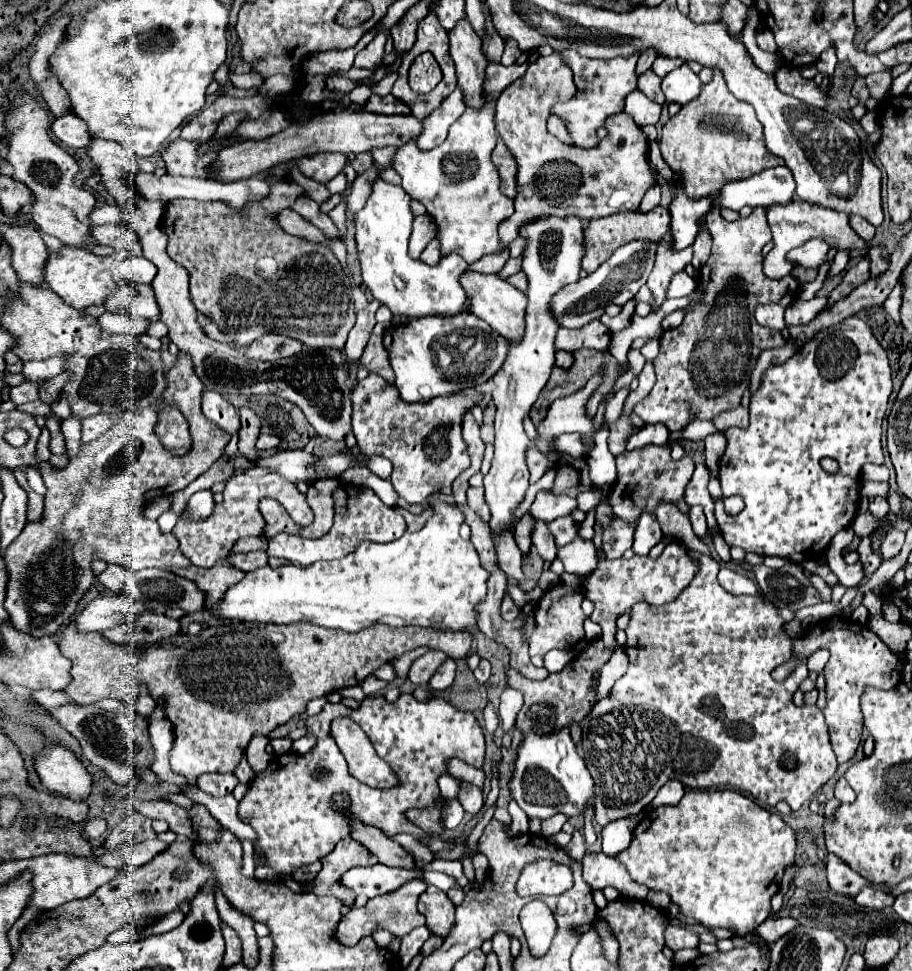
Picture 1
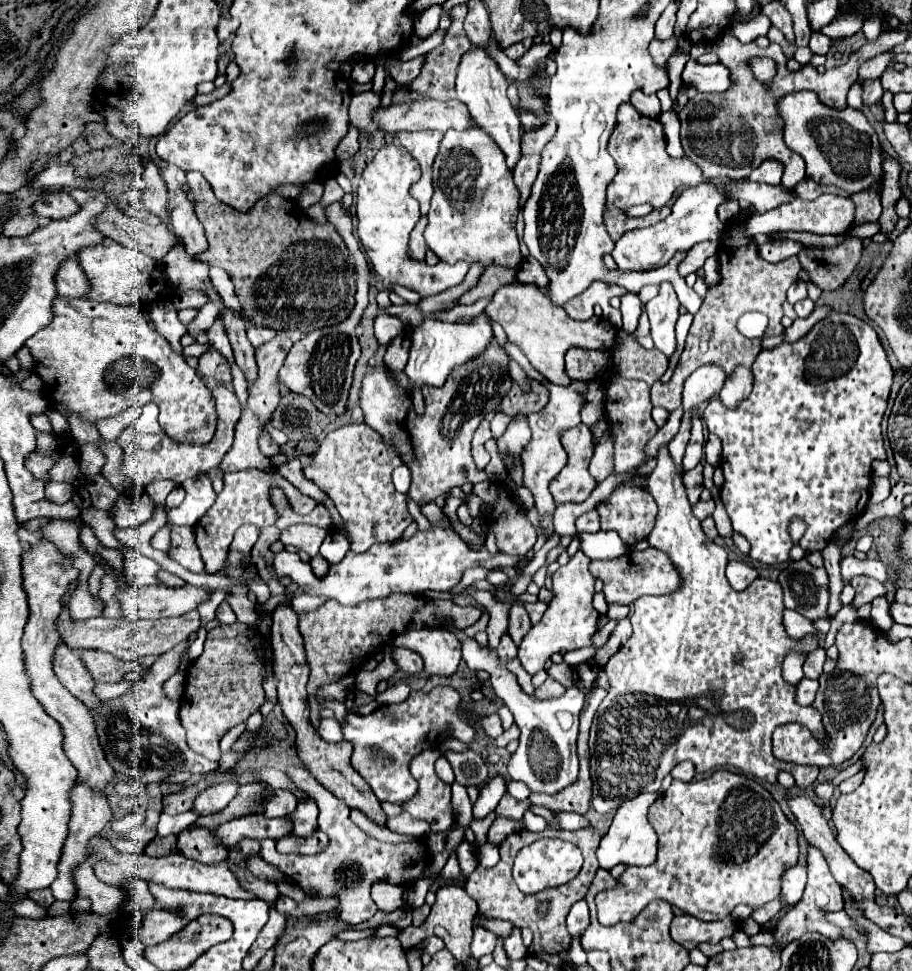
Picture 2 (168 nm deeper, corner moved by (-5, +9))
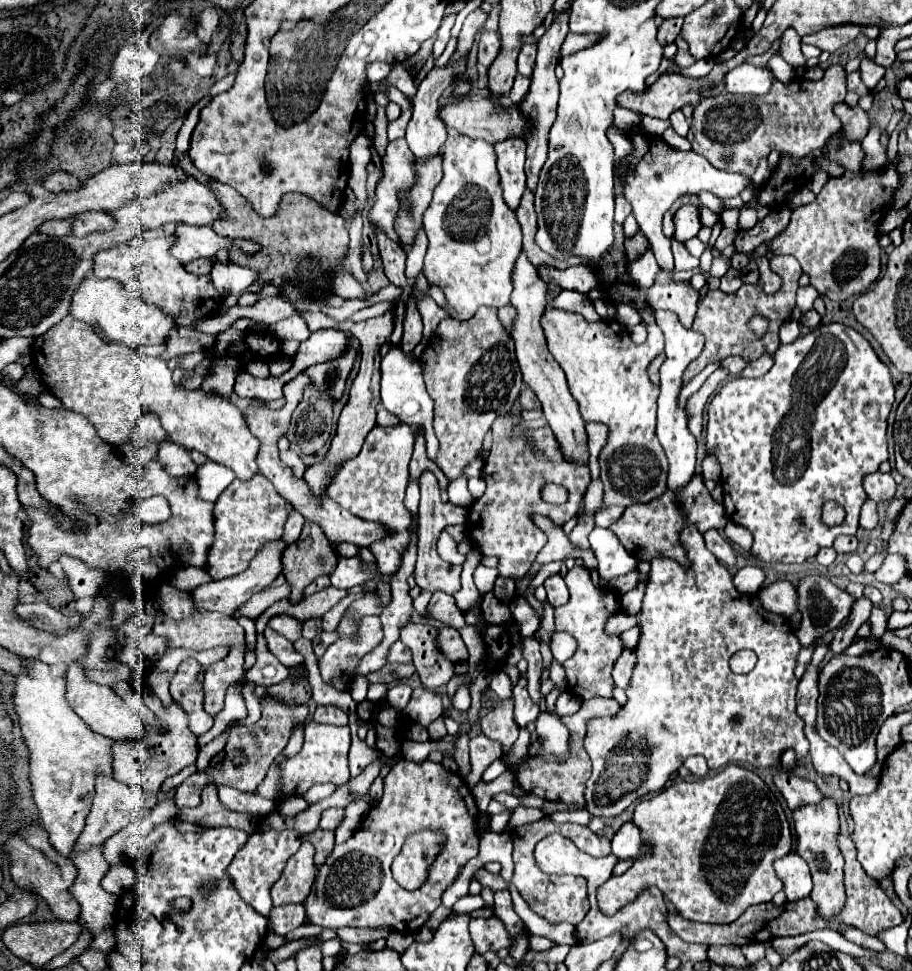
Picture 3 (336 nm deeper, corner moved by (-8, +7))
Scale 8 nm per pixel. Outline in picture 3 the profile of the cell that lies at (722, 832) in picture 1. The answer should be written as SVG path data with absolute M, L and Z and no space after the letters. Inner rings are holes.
M729 765L709 779L677 781L657 795L643 799L635 807L633 823L639 827L645 843L633 867L599 887L597 899L605 915L617 913L643 889L655 885L677 907L681 917L701 923L731 923L741 917L747 907L771 901L773 895L783 889L783 883L775 875L773 861L791 851L789 823L773 791L757 773L745 767Z

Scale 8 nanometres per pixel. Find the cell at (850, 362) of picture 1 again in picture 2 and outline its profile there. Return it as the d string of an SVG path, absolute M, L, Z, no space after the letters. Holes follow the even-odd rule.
M830 313L826 319L818 321L812 331L802 337L796 343L782 343L774 349L762 351L754 365L752 365L752 373L754 373L754 389L750 393L748 399L744 399L744 403L740 403L738 409L728 409L724 407L718 399L712 399L706 409L704 409L704 423L708 427L710 433L718 435L722 439L722 459L720 459L720 467L724 471L724 485L720 489L720 499L728 511L728 517L732 521L732 529L734 533L746 537L752 545L750 549L750 557L772 565L772 563L784 563L788 561L788 551L792 545L790 533L788 533L788 525L792 519L802 519L806 523L806 531L804 537L798 541L798 545L806 551L822 551L828 541L836 535L836 531L846 525L848 521L854 521L854 517L860 517L864 507L864 493L866 493L866 503L868 503L868 487L870 487L870 479L872 479L872 461L874 459L886 459L886 451L884 451L884 439L880 433L880 423L886 411L886 403L888 403L888 395L890 395L890 387L892 387L892 379L894 379L894 371L892 365L888 361L888 355L878 339L878 333L874 331L872 325L868 325L866 321L850 315L850 313Z

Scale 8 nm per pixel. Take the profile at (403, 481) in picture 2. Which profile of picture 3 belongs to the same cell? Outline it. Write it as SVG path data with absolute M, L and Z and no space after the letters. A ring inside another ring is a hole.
M409 481L407 495L405 495L405 507L407 511L415 517L417 515L417 505L419 505L419 481Z

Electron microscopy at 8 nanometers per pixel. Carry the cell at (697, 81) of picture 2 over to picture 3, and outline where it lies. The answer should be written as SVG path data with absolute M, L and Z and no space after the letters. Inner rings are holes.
M743 63L725 75L725 91L765 95L769 93L773 81L775 81L775 75L769 67L755 67L755 65Z

